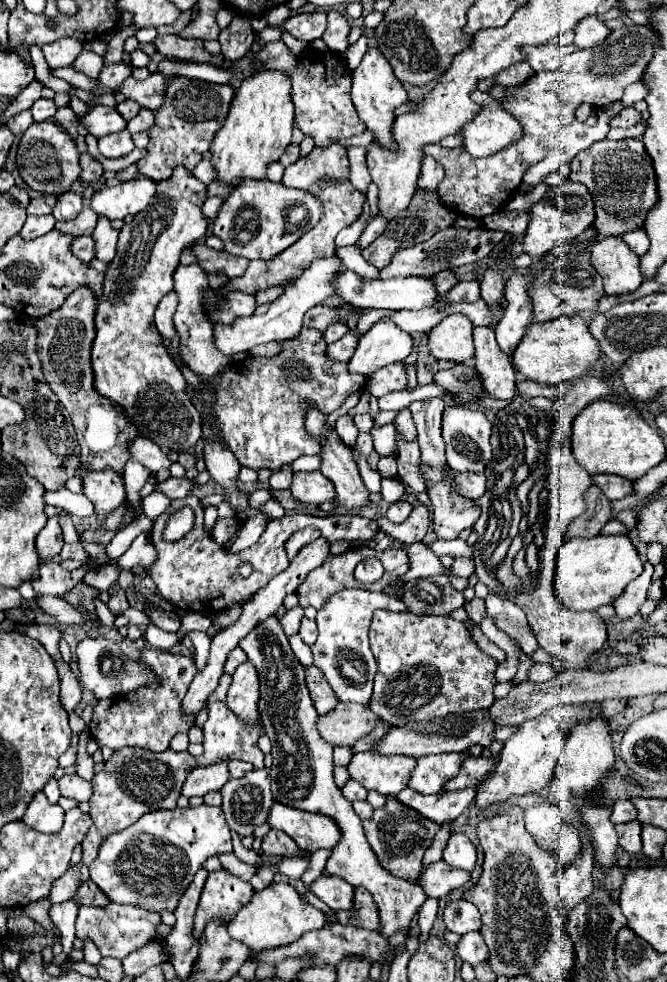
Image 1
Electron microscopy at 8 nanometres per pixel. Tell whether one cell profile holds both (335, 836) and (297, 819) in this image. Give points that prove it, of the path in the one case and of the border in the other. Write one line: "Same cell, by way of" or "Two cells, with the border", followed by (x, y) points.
Same cell, by way of (312, 834)

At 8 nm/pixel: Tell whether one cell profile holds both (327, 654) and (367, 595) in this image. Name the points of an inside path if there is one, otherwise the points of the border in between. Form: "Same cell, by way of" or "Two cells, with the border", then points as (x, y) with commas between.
Same cell, by way of (326, 638)

